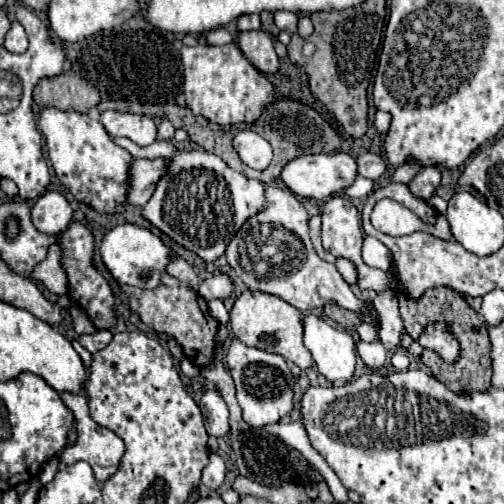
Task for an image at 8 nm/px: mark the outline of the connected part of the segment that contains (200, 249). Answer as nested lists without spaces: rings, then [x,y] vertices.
[[[116,138],[114,142],[128,150],[132,158],[168,160],[164,176],[156,184],[148,204],[142,208],[142,216],[162,234],[194,252],[204,262],[214,262],[220,258],[244,220],[264,208],[264,184],[232,170],[216,154],[210,154],[202,148],[182,150],[166,140],[156,140],[150,146],[138,146],[128,138]]]

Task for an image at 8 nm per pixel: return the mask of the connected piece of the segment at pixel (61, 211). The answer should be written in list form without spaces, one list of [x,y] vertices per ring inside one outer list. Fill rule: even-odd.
[[[46,192],[32,206],[32,222],[36,230],[44,234],[60,234],[68,228],[72,220],[72,208],[66,198],[58,192]]]

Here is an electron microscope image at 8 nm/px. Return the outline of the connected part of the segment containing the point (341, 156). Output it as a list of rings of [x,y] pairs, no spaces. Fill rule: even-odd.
[[[332,152],[332,154],[316,154],[316,156],[300,156],[292,160],[284,172],[282,172],[282,182],[300,198],[312,198],[312,200],[324,200],[334,194],[340,194],[358,176],[358,164],[356,158],[352,158],[346,152]]]

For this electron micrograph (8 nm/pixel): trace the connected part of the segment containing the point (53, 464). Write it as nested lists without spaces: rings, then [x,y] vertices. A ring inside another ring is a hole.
[[[56,456],[56,458],[48,460],[48,464],[44,464],[44,468],[42,468],[40,476],[38,476],[38,478],[40,478],[40,482],[42,482],[42,484],[48,484],[48,482],[56,476],[58,468],[60,468],[60,456]]]

